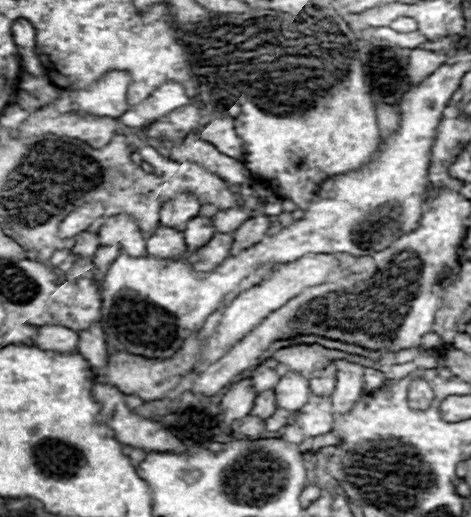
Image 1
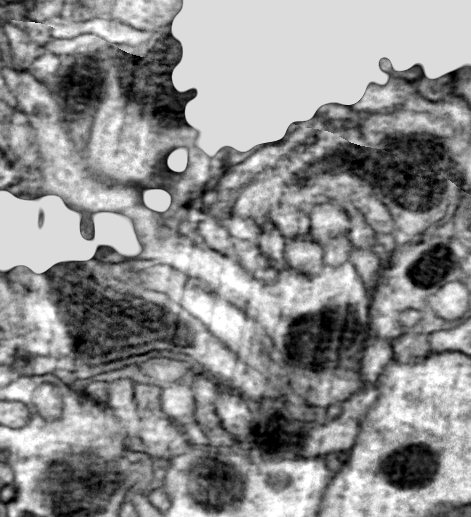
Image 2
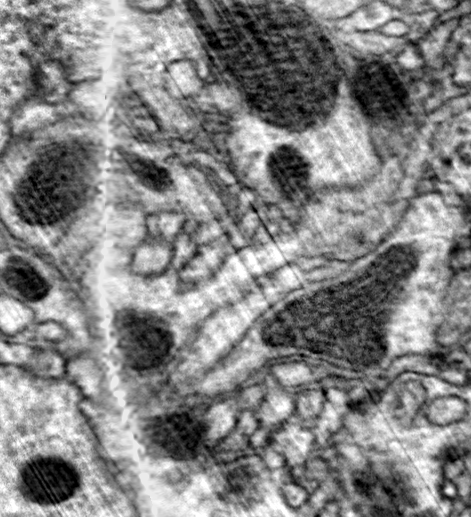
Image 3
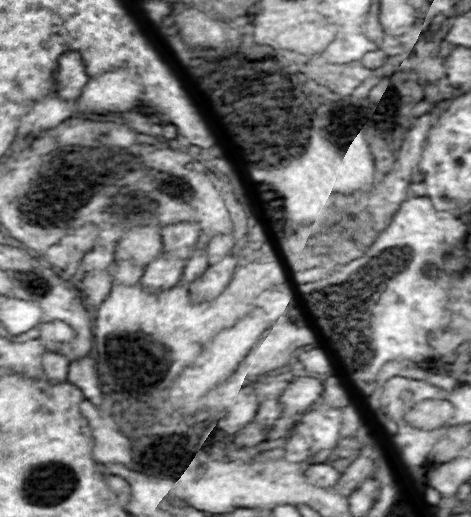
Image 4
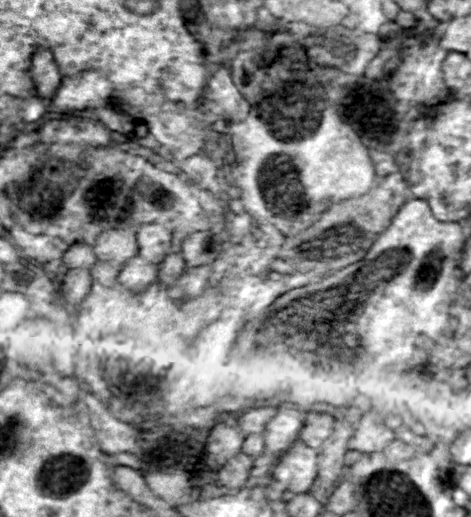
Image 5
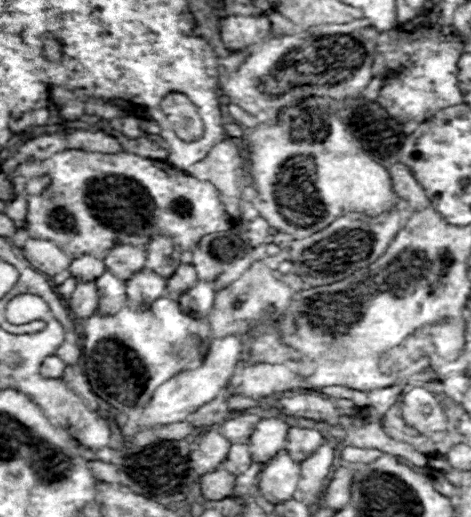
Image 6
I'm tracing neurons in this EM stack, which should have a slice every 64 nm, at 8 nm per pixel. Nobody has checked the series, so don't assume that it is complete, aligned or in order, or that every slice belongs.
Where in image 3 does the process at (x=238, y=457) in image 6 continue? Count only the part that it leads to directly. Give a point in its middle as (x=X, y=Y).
(x=249, y=423)

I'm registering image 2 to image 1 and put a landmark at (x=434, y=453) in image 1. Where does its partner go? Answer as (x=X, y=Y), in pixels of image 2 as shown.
(x=34, y=460)

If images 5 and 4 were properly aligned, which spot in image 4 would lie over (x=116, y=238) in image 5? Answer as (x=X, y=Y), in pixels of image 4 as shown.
(x=139, y=243)

